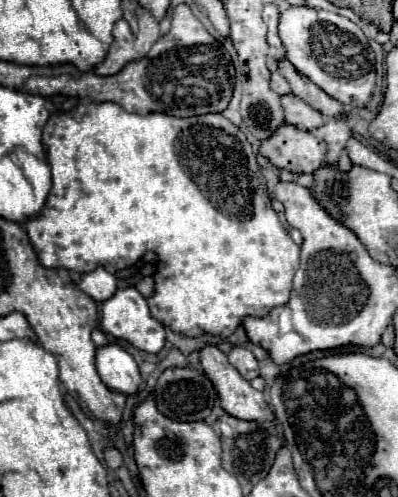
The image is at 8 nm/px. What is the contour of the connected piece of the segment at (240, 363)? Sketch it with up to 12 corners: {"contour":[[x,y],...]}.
{"contour":[[232,347],[228,361],[248,381],[260,375],[258,361],[246,347]]}

